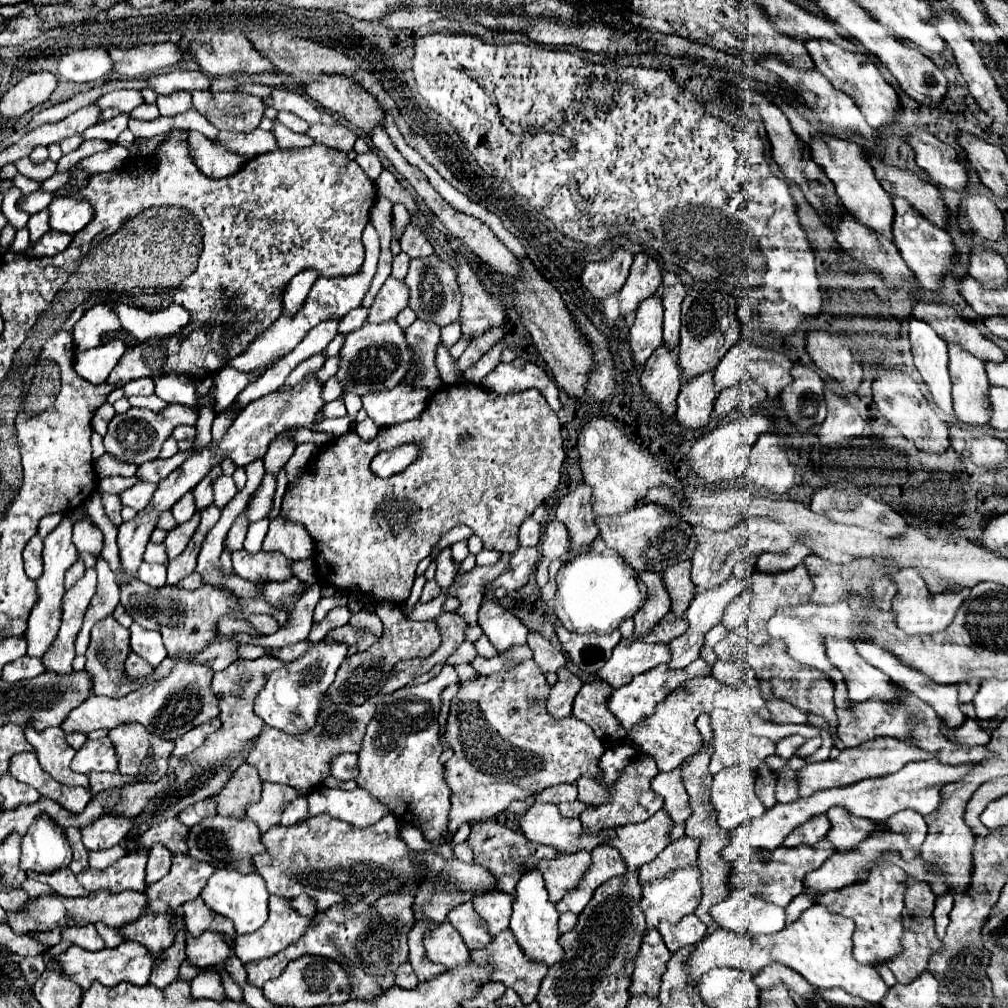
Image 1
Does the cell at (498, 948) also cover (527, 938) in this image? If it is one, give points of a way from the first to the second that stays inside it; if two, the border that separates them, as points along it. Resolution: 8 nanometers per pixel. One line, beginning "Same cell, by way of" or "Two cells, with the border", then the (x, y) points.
Two cells, with the border (509, 928), (513, 931), (513, 935), (517, 939), (517, 943), (523, 950), (523, 953), (533, 961), (546, 963), (548, 968)

